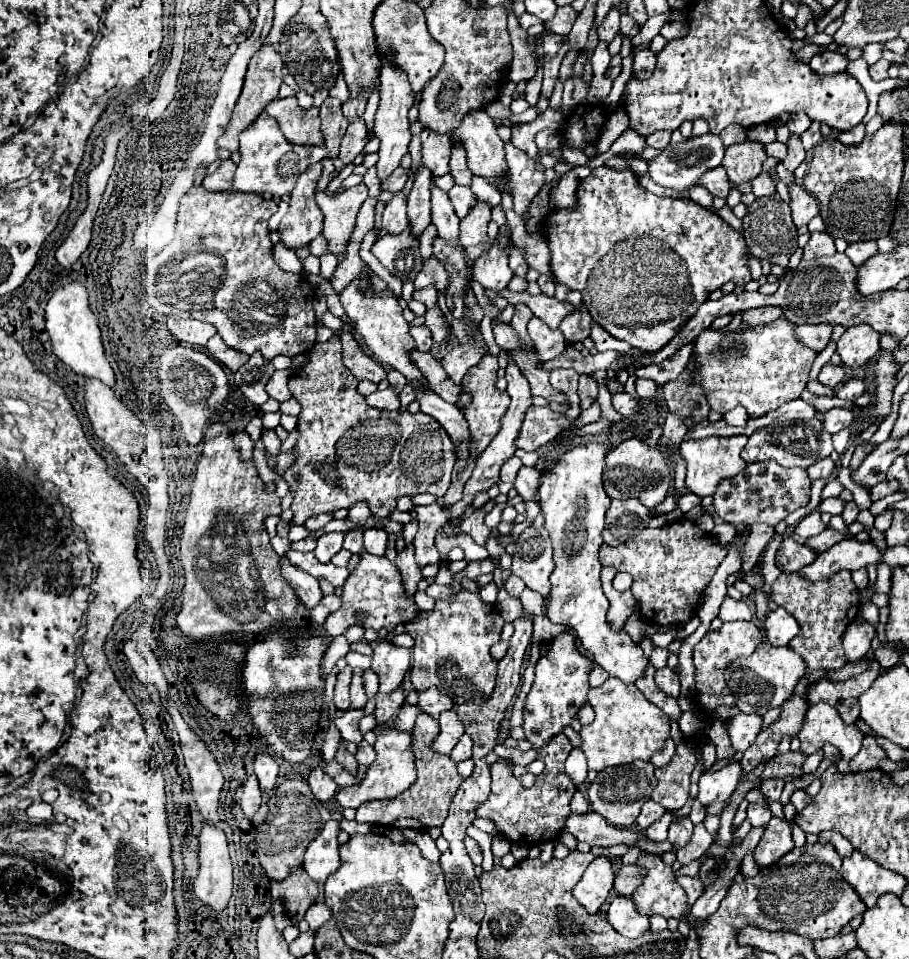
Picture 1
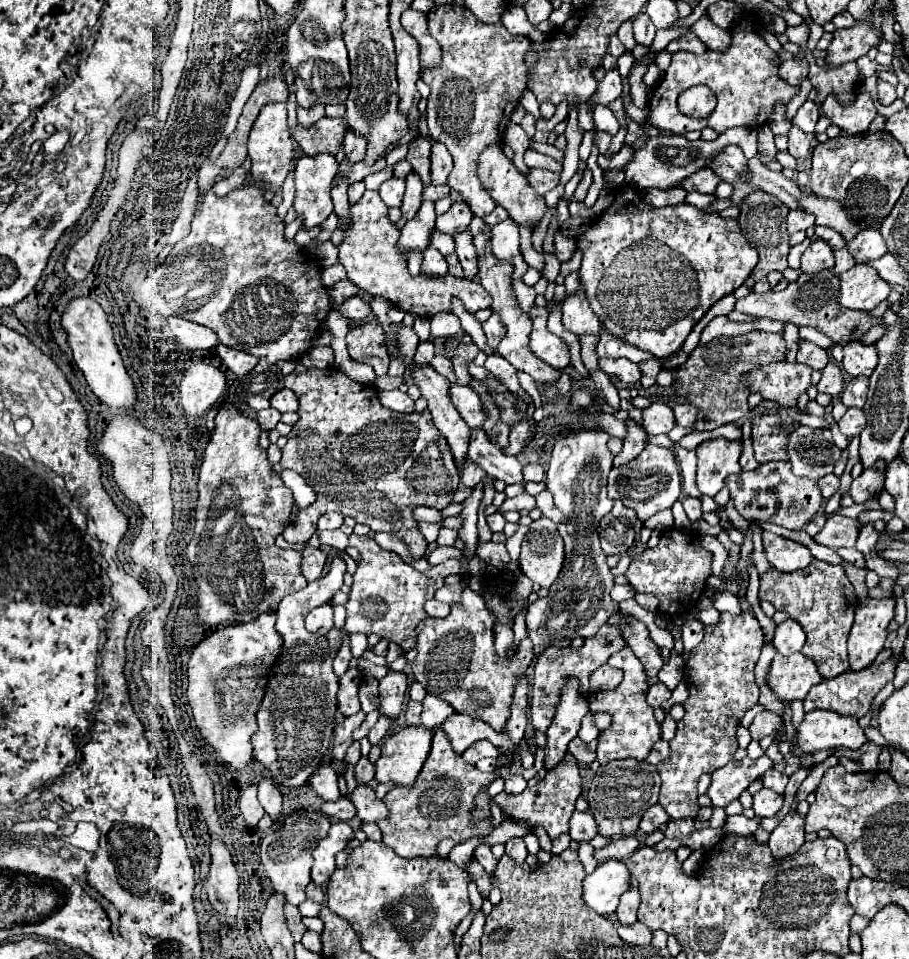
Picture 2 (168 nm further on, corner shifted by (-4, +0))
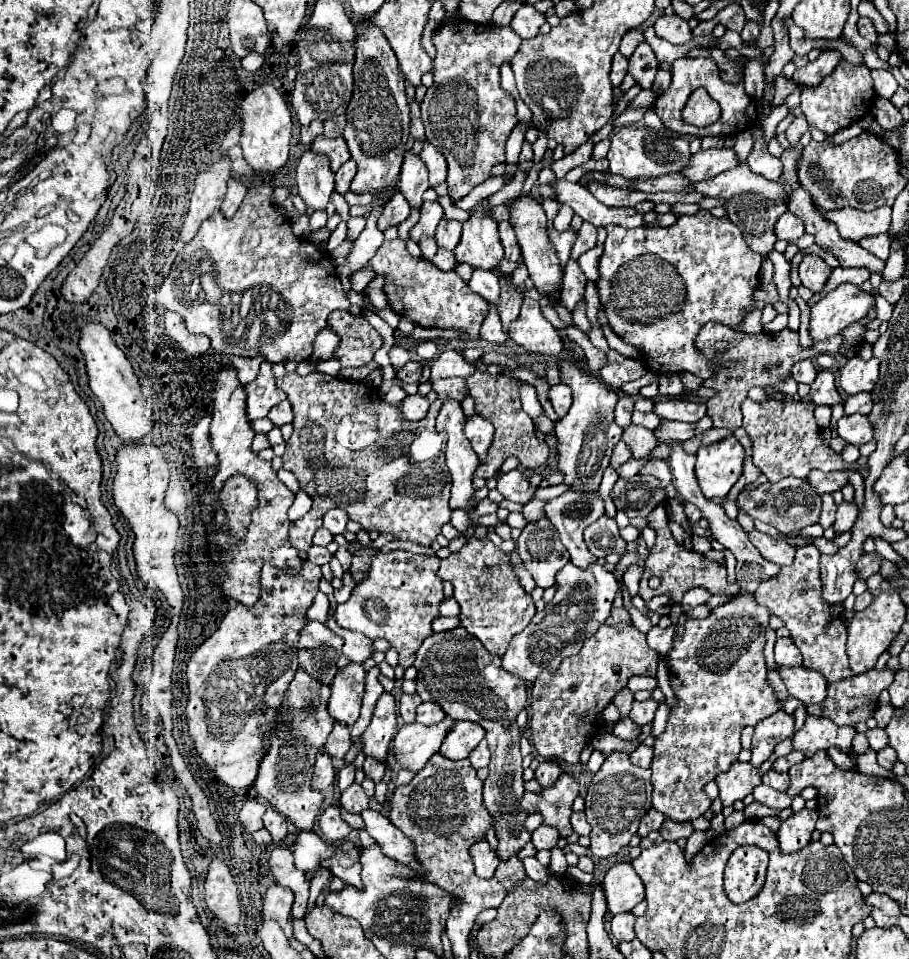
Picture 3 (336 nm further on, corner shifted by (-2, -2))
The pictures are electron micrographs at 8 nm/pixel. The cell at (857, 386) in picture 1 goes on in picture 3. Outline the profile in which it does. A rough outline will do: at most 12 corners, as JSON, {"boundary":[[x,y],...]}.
{"boundary":[[868,392],[850,394],[844,414],[868,414],[872,398]]}

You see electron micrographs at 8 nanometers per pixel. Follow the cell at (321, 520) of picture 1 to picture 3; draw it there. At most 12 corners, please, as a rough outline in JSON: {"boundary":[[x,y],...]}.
{"boundary":[[340,508],[324,514],[324,528],[332,534],[346,530],[348,514]]}

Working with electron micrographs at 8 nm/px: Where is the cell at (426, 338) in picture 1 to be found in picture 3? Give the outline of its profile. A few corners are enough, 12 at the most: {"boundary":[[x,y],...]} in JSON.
{"boundary":[[408,362],[396,376],[404,382],[418,384],[422,376],[420,362]]}

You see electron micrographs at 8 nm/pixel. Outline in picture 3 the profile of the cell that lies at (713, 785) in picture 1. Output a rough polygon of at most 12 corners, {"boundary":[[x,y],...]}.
{"boundary":[[774,756],[760,768],[734,762],[716,776],[722,806],[744,800],[762,774],[772,768]]}

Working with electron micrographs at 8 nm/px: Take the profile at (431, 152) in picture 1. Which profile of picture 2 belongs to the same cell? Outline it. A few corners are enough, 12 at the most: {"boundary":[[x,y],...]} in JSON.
{"boundary":[[432,144],[432,184],[446,184],[452,156],[446,146]]}

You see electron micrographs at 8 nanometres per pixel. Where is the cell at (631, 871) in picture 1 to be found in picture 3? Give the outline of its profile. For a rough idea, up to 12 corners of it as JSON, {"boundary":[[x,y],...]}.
{"boundary":[[632,912],[612,916],[612,936],[616,940],[634,938]]}

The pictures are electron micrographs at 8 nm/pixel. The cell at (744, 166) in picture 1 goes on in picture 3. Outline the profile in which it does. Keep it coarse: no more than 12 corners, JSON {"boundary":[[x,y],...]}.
{"boundary":[[732,148],[700,150],[684,174],[692,182],[738,166]]}

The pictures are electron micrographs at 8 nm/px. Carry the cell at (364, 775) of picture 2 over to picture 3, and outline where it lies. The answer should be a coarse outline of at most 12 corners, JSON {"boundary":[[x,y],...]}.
{"boundary":[[352,784],[342,792],[340,804],[352,814],[368,808],[362,784]]}

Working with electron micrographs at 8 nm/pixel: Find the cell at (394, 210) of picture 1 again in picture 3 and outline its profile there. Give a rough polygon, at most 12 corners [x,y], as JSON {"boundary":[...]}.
{"boundary":[[412,152],[404,158],[398,188],[412,208],[422,206],[428,170]]}

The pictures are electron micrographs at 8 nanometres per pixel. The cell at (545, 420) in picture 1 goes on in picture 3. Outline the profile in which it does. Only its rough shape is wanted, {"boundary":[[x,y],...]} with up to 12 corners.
{"boundary":[[626,426],[620,438],[634,458],[650,454],[658,446],[652,430]]}

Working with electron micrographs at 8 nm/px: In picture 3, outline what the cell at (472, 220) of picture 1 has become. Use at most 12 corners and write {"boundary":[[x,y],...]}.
{"boundary":[[454,18],[434,32],[426,140],[448,194],[504,162],[518,124],[500,66],[510,26]]}

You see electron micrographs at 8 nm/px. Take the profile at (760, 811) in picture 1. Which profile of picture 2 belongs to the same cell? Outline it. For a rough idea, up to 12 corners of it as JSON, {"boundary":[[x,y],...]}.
{"boundary":[[762,788],[754,794],[756,816],[774,816],[782,796]]}

